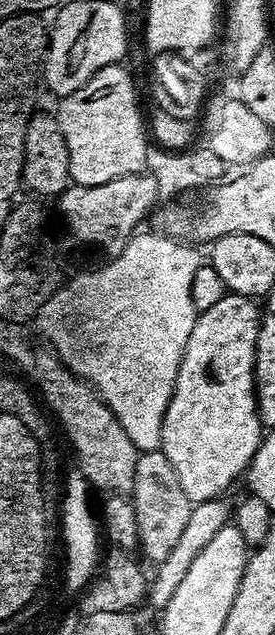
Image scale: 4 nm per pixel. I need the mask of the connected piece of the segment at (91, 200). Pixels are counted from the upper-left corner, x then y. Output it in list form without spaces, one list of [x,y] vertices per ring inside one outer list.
[[[148,174],[147,176],[125,176],[121,180],[114,179],[111,183],[105,183],[96,188],[83,188],[80,184],[75,184],[59,197],[61,212],[67,221],[68,231],[82,243],[99,244],[105,250],[103,252],[107,256],[111,256],[118,253],[134,237],[136,230],[144,220],[145,214],[156,204],[159,193],[156,178],[153,174]]]

